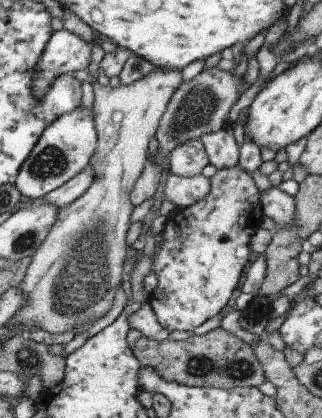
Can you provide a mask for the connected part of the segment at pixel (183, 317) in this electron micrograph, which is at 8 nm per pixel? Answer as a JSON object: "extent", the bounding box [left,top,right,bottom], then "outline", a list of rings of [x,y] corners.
{"extent":[150,165,263,331],"outline":[[[240,165],[216,171],[211,177],[210,193],[204,199],[192,207],[176,208],[168,215],[166,227],[161,233],[162,239],[158,243],[161,249],[153,261],[159,284],[150,296],[152,307],[166,329],[194,331],[228,305],[240,281],[242,269],[250,261],[250,239],[259,229],[263,215],[260,191],[249,172]]]}

